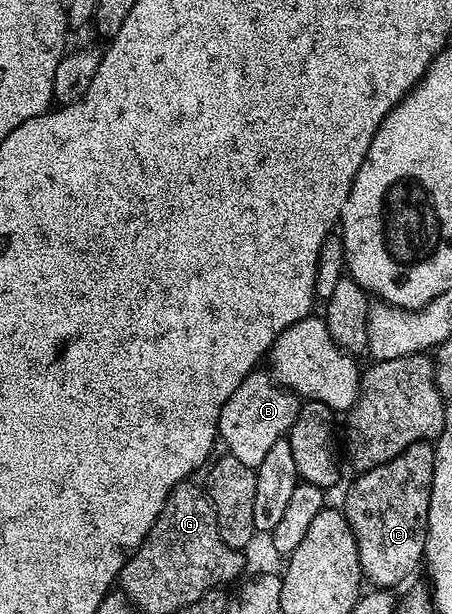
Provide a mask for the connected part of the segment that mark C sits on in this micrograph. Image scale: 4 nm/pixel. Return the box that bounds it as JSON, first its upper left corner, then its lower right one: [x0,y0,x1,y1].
[341,442,435,589]

